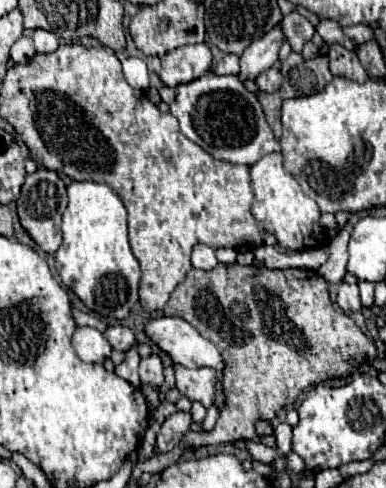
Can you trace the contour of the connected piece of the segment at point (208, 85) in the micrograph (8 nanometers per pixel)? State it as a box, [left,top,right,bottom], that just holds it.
[171,72,281,166]

